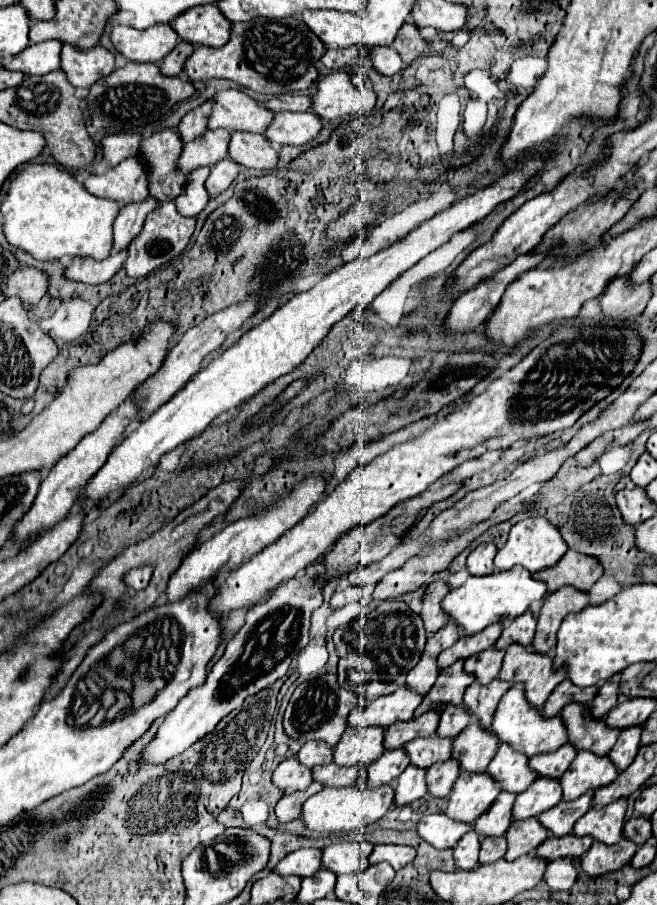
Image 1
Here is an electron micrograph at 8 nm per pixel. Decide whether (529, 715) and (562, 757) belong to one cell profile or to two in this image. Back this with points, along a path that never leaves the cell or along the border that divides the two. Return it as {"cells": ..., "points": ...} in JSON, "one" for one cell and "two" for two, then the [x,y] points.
{"cells":"two","points":[[530,759],[533,756],[539,755],[540,753],[554,752],[557,748],[563,747],[563,744],[567,744],[567,742],[569,741]]}

